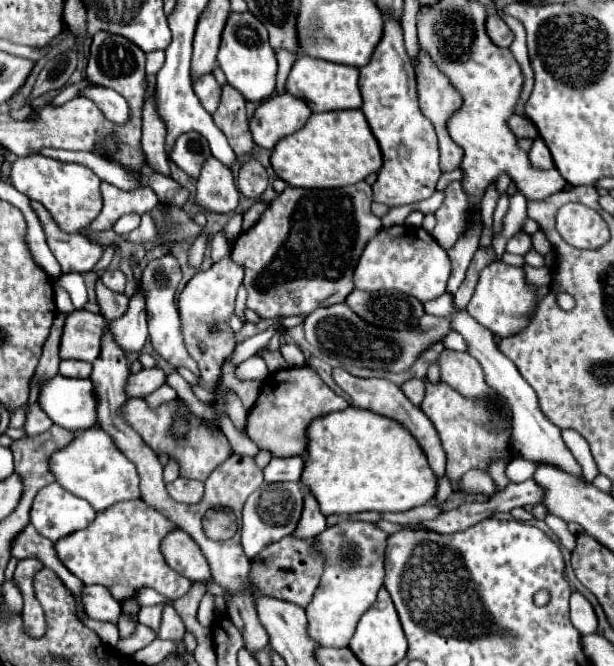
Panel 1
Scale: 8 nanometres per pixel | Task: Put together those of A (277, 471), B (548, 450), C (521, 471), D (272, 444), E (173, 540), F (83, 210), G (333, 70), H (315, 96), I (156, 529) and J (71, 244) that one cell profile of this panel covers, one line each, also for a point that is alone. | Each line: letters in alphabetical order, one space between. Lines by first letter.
A
B
C
D
E
F
G H
I
J

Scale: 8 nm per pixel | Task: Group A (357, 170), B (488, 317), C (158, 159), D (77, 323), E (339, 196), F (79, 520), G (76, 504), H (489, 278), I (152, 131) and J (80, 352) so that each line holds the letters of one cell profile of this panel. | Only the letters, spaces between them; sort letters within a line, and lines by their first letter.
A
B H
C I
D J
E
F G

